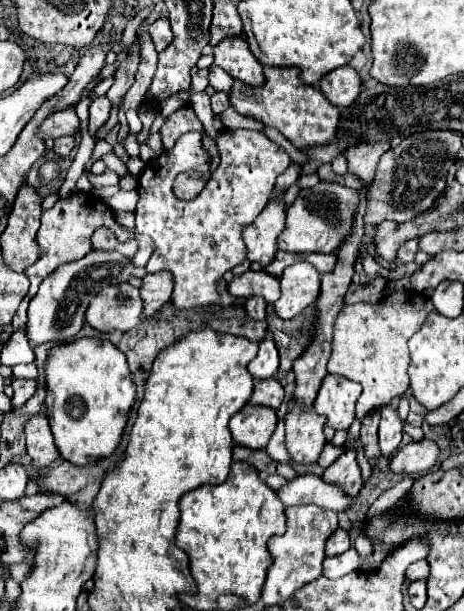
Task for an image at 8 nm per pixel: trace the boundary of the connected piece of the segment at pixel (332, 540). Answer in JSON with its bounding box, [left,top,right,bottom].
[327,529,349,555]

